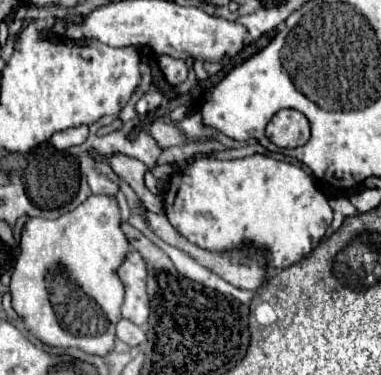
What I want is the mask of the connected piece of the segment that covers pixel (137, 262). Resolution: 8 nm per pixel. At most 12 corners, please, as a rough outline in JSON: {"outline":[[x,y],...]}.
{"outline":[[132,250],[118,270],[126,286],[122,316],[144,326],[150,316],[146,264]]}

